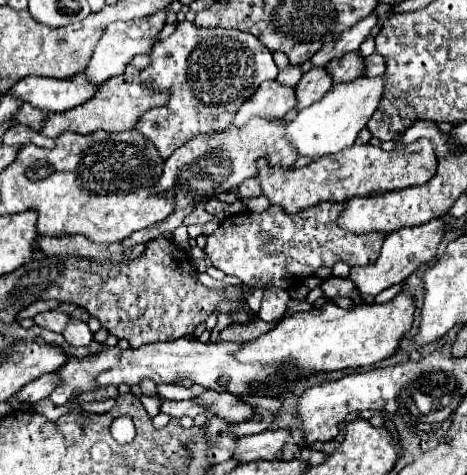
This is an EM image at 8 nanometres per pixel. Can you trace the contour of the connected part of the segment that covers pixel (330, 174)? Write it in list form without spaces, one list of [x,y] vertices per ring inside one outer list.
[[[416,140],[406,146],[406,150],[384,152],[378,146],[350,146],[336,156],[320,158],[304,168],[280,168],[268,166],[266,158],[258,160],[258,182],[262,186],[262,194],[270,200],[272,206],[280,206],[284,212],[294,214],[316,206],[318,202],[344,202],[354,196],[370,196],[384,194],[408,186],[426,184],[436,174],[436,154],[428,140]]]

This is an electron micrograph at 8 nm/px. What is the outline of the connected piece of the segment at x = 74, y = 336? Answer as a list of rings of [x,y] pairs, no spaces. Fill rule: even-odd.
[[[70,320],[62,336],[74,348],[80,348],[80,346],[86,346],[88,348],[90,342],[94,340],[94,334],[90,332],[88,324],[86,322],[80,322],[80,320]]]

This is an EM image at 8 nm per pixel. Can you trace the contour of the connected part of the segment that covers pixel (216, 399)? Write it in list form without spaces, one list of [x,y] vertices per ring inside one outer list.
[[[206,390],[200,396],[194,396],[192,400],[200,402],[208,412],[212,412],[218,418],[224,418],[226,422],[244,422],[244,420],[248,420],[254,414],[248,404],[240,402],[230,392]]]

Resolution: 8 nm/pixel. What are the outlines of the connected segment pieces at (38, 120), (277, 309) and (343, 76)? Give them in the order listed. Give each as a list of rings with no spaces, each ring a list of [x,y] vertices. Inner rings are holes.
[[[22,104],[22,108],[18,108],[18,112],[12,116],[12,124],[22,124],[28,126],[32,130],[40,130],[42,122],[46,120],[48,114],[42,114],[38,108],[30,106],[30,104]]]
[[[266,288],[258,318],[262,318],[264,322],[280,322],[280,320],[284,320],[288,316],[288,306],[286,306],[288,300],[290,300],[288,290]]]
[[[352,52],[352,54],[346,54],[346,56],[338,58],[338,60],[332,60],[326,66],[326,70],[332,76],[332,84],[344,84],[344,82],[356,80],[356,78],[362,76],[360,64],[362,64],[360,54],[358,52]]]

